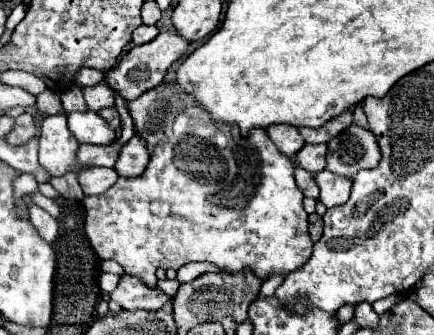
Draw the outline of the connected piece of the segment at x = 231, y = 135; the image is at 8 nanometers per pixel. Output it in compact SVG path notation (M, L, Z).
M156 86L150 92L142 94L140 98L130 100L128 110L130 110L130 116L134 120L134 126L136 126L138 134L144 138L146 146L150 146L150 164L148 164L148 168L144 170L142 176L138 176L138 178L118 178L118 182L114 186L110 186L104 194L86 196L82 200L82 204L86 208L84 230L86 230L86 236L88 236L94 252L102 260L116 260L124 268L124 274L140 278L150 288L157 288L156 270L158 268L178 270L186 262L212 262L224 272L250 270L260 280L268 280L274 274L288 276L290 272L302 268L308 262L308 258L312 254L312 240L310 240L310 234L308 234L308 214L302 206L304 196L302 196L302 192L298 190L298 186L294 182L296 164L290 158L286 158L284 154L278 152L278 148L272 144L272 140L268 138L268 134L264 130L254 130L254 134L250 134L250 138L242 138L238 134L238 130L234 130L234 126L214 126L210 122L210 118L206 118L206 114L202 114L202 110L198 110L198 106L194 106L194 102L190 102L190 96L182 94L176 86Z

